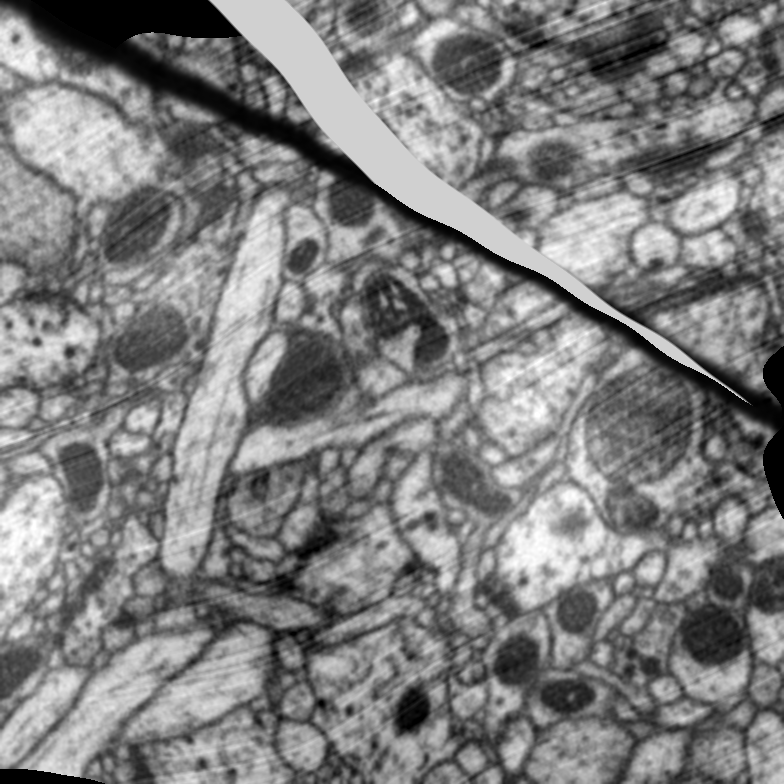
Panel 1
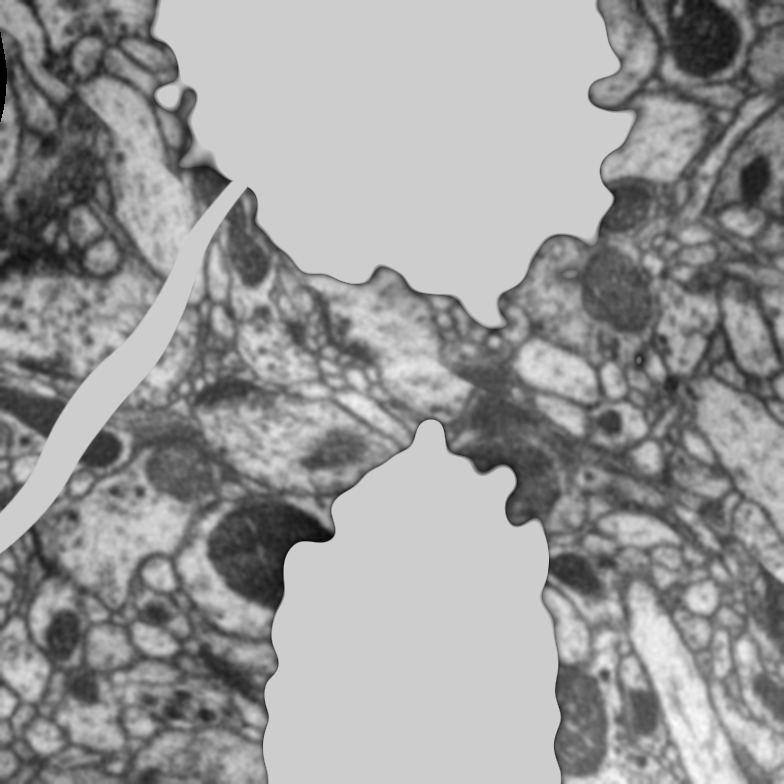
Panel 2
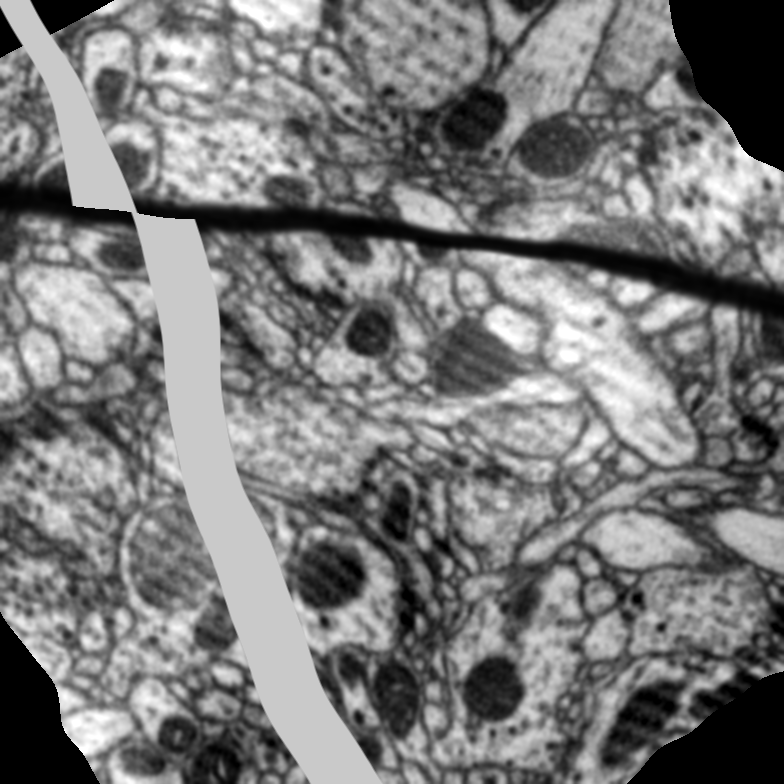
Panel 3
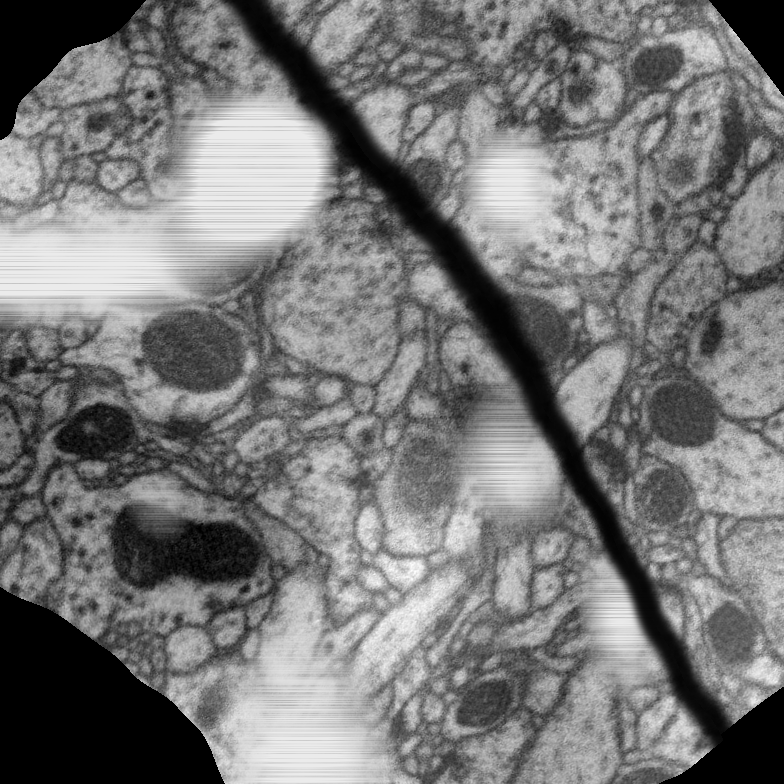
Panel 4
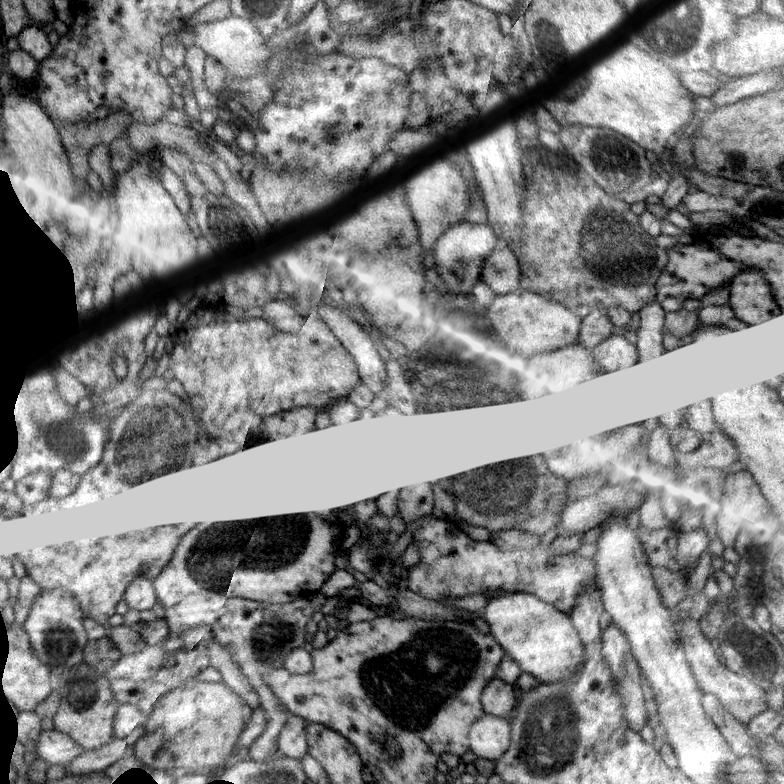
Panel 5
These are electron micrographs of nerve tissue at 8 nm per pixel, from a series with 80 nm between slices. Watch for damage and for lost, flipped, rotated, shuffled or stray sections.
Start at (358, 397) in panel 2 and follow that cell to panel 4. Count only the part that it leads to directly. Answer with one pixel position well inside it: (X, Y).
(392, 392)

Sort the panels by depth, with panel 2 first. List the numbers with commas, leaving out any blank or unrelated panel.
2, 5, 4, 3, 1

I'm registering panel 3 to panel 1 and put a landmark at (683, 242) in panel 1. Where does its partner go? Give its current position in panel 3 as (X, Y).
(23, 359)

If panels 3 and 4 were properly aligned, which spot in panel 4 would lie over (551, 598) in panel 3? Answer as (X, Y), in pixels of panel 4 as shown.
(231, 578)

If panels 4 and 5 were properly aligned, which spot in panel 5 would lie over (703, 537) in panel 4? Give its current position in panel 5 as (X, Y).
(677, 169)

